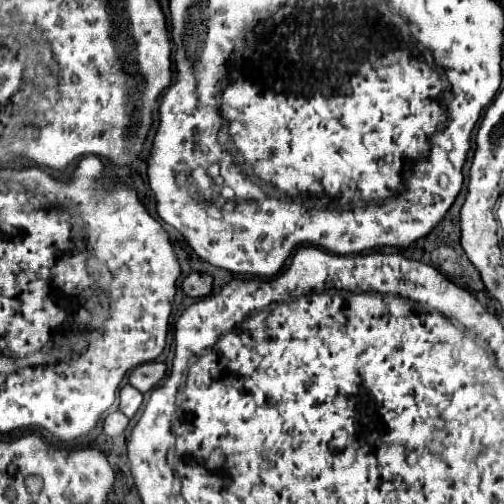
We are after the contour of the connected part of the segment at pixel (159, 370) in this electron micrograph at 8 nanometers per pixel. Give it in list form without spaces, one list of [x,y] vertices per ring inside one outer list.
[[[147,362],[137,366],[129,374],[129,384],[135,386],[139,392],[149,392],[153,390],[165,376],[165,364],[163,362]]]

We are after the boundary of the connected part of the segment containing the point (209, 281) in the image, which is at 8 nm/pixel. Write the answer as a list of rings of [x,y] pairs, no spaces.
[[[191,272],[189,276],[183,278],[181,288],[187,296],[191,298],[203,298],[211,292],[213,286],[213,278],[209,274],[201,274],[201,272]]]

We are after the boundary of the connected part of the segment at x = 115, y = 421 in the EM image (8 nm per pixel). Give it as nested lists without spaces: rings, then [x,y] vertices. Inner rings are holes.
[[[117,410],[117,412],[107,414],[107,418],[103,420],[103,432],[107,436],[119,436],[127,428],[127,424],[129,424],[129,418]]]

